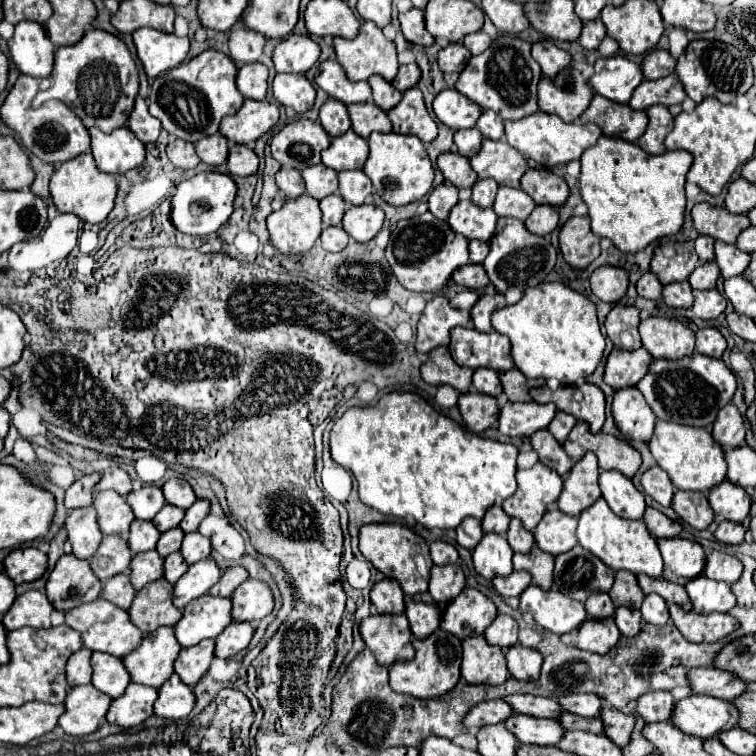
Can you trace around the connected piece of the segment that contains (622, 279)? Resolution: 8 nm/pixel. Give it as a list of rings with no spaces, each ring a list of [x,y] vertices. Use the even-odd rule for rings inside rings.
[[[600,266],[590,276],[592,292],[604,302],[618,302],[628,290],[628,272],[618,266]]]

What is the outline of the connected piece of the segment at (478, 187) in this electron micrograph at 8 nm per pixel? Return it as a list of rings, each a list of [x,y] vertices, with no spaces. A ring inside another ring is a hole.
[[[490,178],[486,180],[478,180],[472,188],[472,202],[478,204],[480,208],[490,208],[494,204],[494,196],[496,196],[498,184]]]

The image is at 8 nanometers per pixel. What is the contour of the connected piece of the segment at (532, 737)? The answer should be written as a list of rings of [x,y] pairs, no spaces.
[[[526,714],[510,716],[504,726],[518,738],[522,744],[540,744],[540,746],[554,746],[560,742],[564,730],[556,720],[548,718],[534,718]]]

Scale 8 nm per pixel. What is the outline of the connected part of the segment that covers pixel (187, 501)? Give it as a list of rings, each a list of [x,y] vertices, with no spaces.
[[[170,478],[164,486],[162,486],[162,492],[164,492],[164,498],[166,498],[166,504],[172,504],[172,506],[178,506],[178,508],[188,508],[194,504],[196,496],[194,496],[194,490],[190,488],[190,484],[182,478]]]

